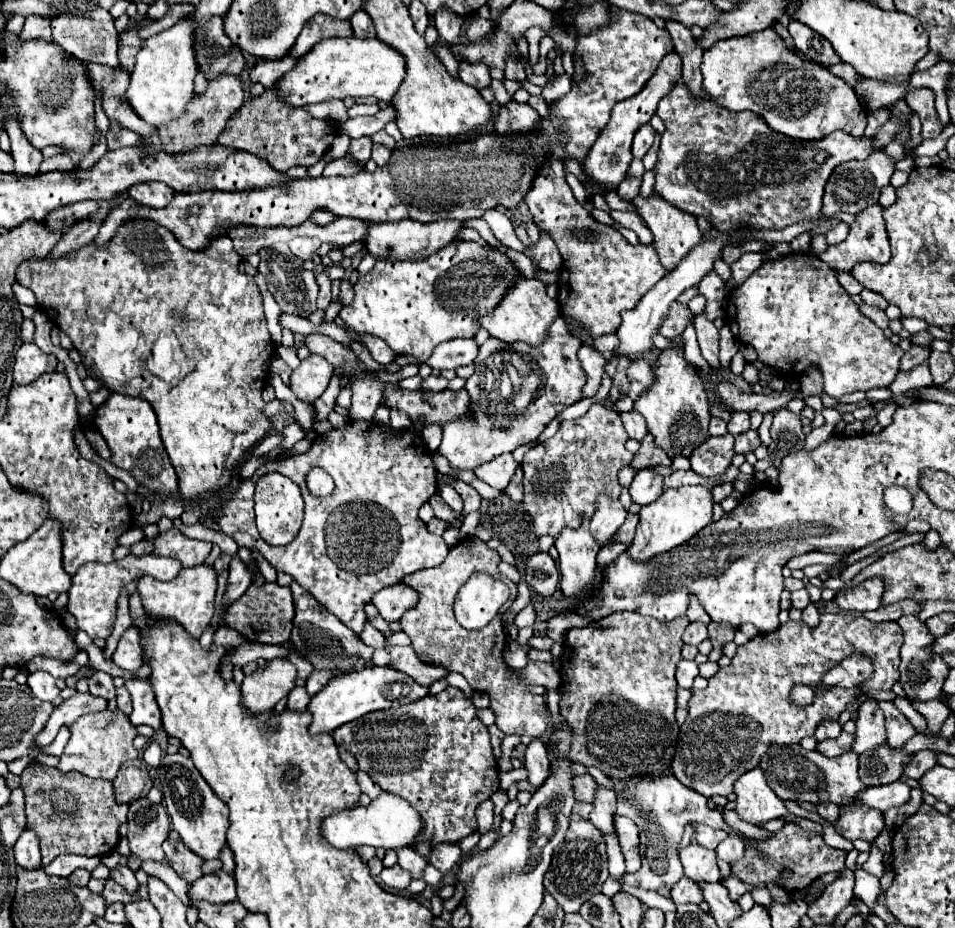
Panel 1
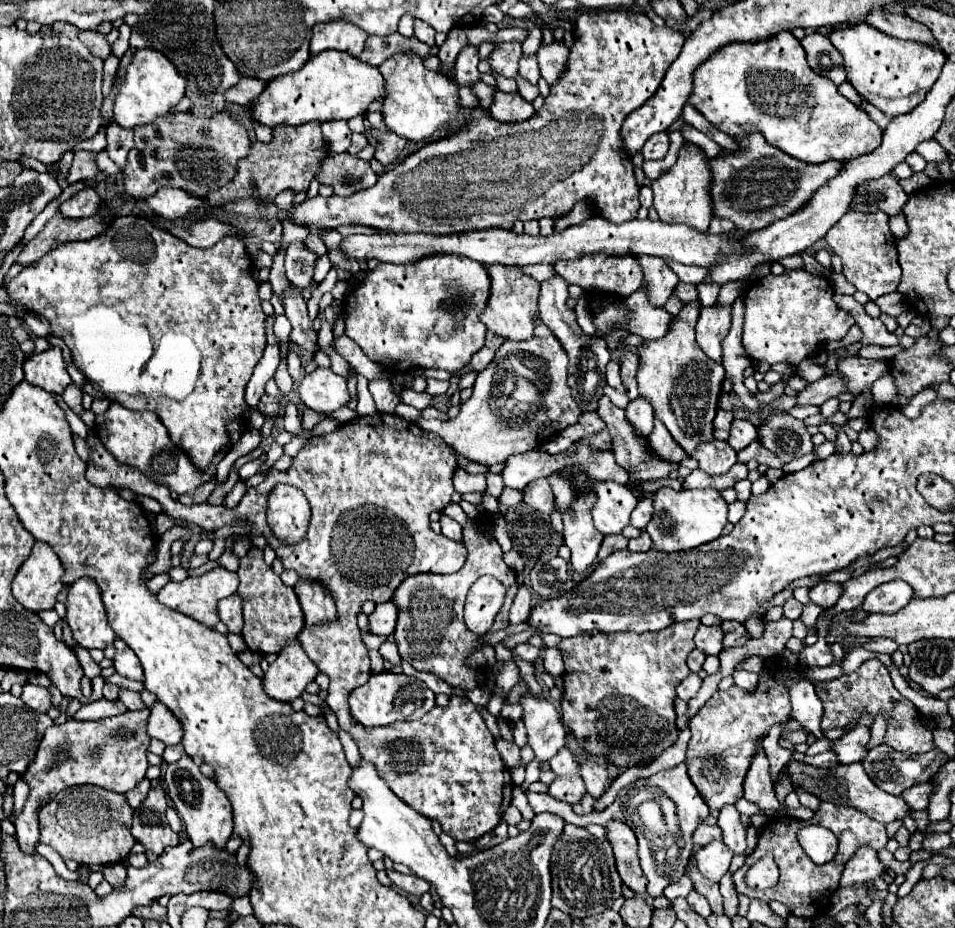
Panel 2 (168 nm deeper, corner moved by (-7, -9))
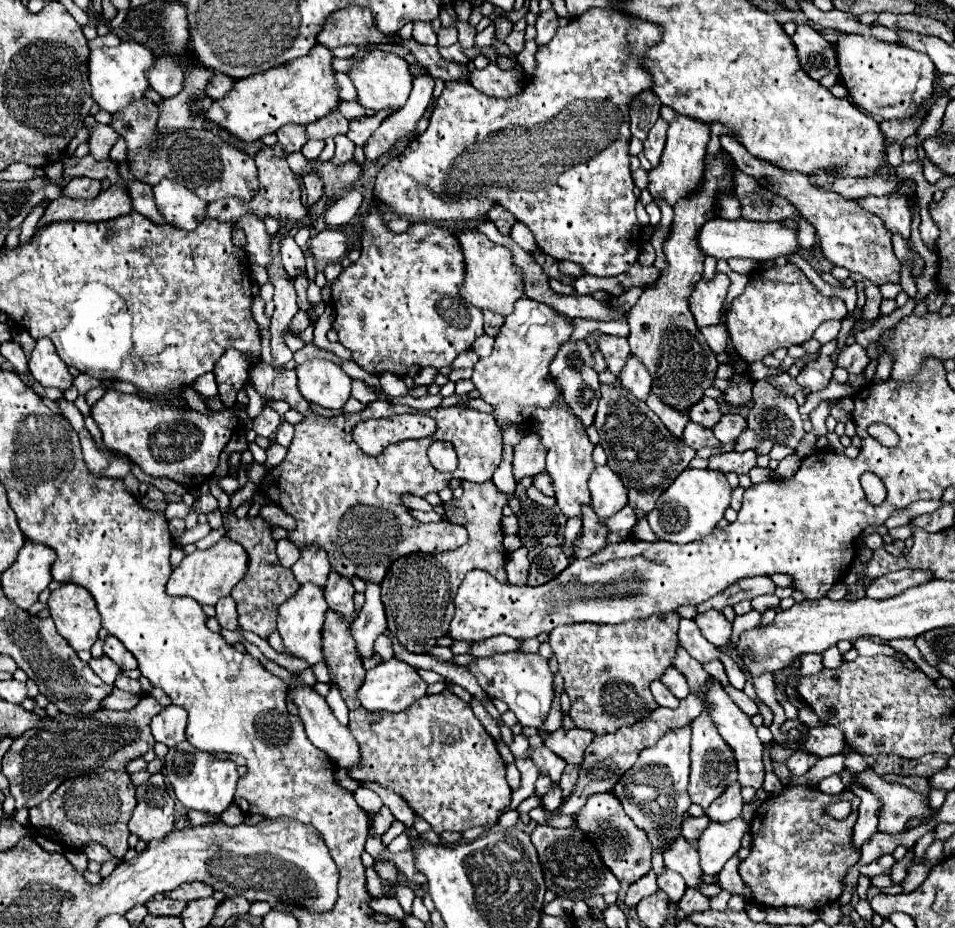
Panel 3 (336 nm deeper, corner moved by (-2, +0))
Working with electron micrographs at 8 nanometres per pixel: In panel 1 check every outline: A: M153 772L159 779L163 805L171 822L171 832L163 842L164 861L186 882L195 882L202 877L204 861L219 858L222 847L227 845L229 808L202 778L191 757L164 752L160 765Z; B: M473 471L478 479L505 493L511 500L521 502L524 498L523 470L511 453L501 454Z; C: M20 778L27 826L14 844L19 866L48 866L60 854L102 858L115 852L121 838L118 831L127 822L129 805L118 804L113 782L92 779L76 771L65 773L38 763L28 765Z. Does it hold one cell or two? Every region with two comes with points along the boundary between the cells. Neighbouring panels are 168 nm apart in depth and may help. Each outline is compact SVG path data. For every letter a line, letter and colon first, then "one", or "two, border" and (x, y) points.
A: two, border (171, 829), (187, 845), (205, 860)
B: two, border (520, 467), (515, 470), (509, 479), (505, 492)
C: two, border (26, 829), (31, 829), (38, 838), (40, 863), (42, 866)

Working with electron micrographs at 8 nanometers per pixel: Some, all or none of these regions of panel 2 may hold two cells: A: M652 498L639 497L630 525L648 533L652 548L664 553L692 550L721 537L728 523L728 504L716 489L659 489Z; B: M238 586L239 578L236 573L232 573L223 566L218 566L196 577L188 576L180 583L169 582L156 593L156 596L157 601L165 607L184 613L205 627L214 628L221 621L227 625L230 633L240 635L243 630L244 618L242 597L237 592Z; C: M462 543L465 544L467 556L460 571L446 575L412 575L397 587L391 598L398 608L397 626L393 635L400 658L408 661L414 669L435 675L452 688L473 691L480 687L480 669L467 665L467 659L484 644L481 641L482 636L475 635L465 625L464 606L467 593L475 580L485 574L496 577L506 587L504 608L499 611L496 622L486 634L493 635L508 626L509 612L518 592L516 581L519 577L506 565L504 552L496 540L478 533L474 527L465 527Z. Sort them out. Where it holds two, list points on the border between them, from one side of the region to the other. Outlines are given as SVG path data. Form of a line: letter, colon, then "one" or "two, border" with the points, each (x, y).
A: two, border (652, 498), (653, 512), (644, 529)
B: two, border (236, 592), (223, 597), (217, 603), (220, 620)
C: one

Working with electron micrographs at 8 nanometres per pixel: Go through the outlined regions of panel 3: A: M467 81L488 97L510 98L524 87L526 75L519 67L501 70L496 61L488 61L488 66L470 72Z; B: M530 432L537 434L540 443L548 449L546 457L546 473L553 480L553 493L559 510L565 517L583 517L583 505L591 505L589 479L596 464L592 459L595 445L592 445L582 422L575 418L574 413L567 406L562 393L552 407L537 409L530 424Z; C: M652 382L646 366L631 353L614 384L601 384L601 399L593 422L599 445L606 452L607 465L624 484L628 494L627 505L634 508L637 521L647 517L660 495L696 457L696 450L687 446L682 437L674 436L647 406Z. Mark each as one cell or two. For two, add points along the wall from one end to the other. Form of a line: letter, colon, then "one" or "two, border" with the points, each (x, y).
A: one
B: one
C: two, border (619, 377), (620, 384), (628, 392), (645, 401)

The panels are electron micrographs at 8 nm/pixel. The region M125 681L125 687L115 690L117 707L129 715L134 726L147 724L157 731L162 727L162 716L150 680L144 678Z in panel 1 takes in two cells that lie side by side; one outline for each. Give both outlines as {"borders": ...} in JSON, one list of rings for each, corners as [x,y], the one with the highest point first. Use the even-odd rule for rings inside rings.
{"borders":[[[[144,678],[126,679],[125,681],[125,687],[130,692],[133,702],[133,710],[129,714],[130,722],[134,726],[147,724],[157,731],[162,727],[162,716],[150,680]]],[[[126,687],[116,688],[115,690],[115,699],[117,702],[117,707],[125,712],[127,715],[132,713],[133,702],[130,692]]]]}

